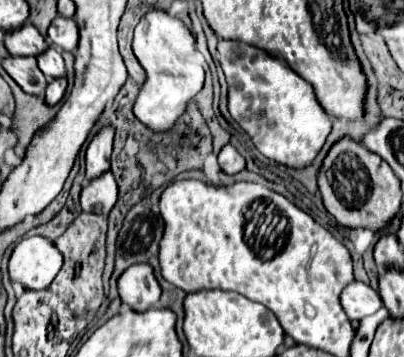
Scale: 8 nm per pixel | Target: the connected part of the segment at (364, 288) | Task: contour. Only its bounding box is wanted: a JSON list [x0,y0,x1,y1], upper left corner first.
[340,280,382,324]

